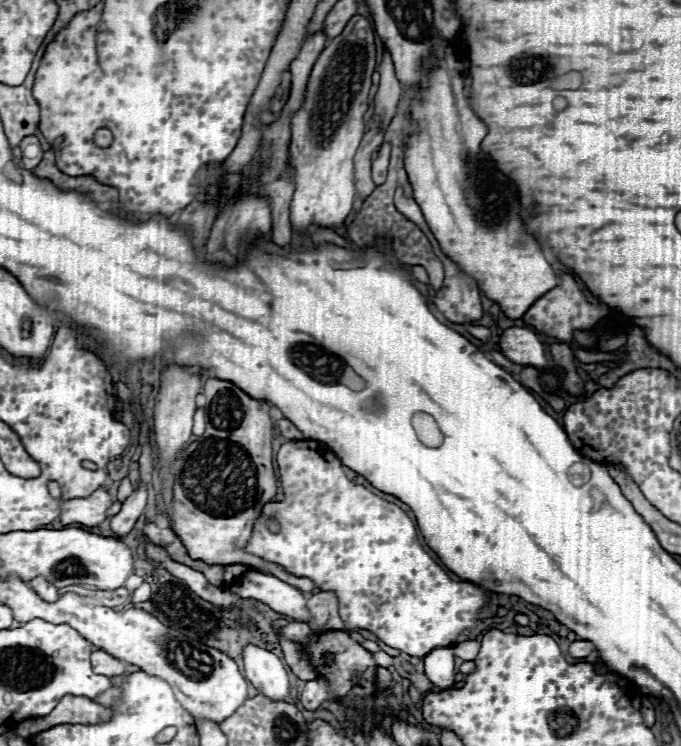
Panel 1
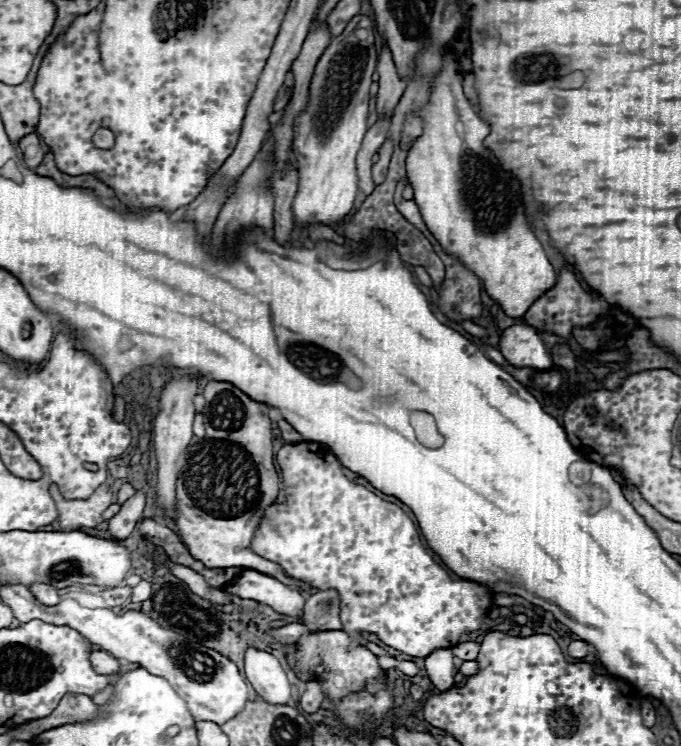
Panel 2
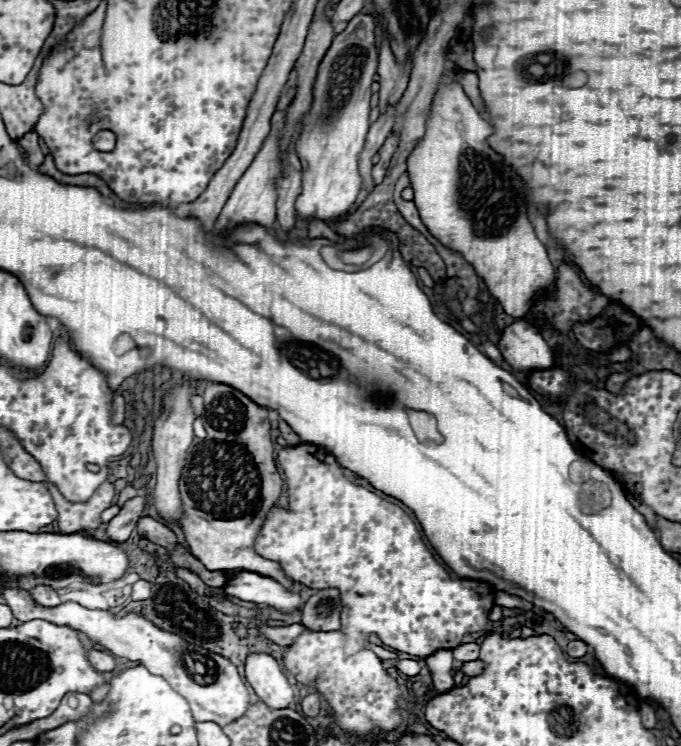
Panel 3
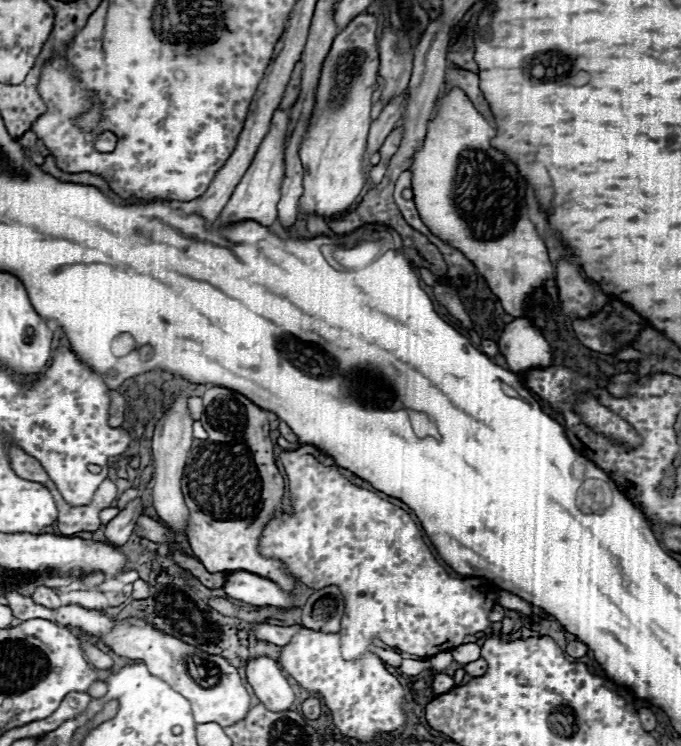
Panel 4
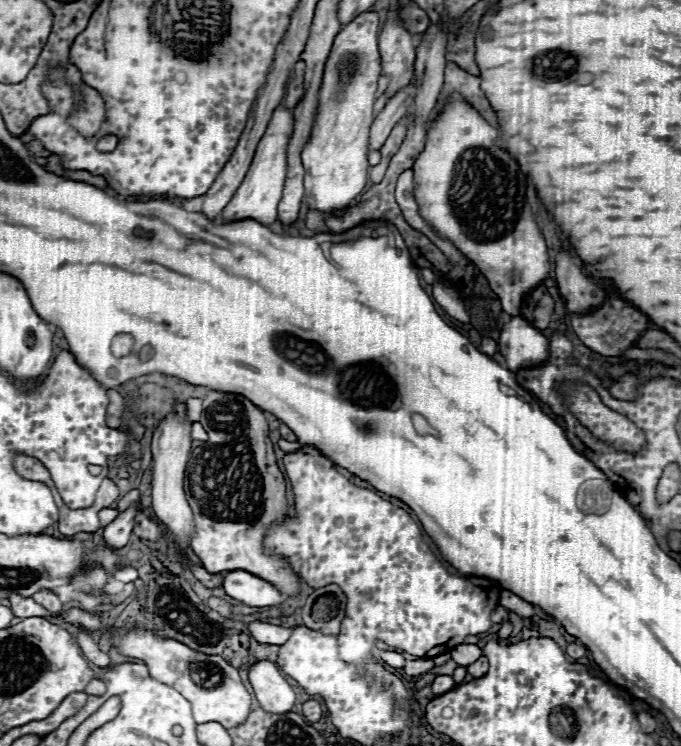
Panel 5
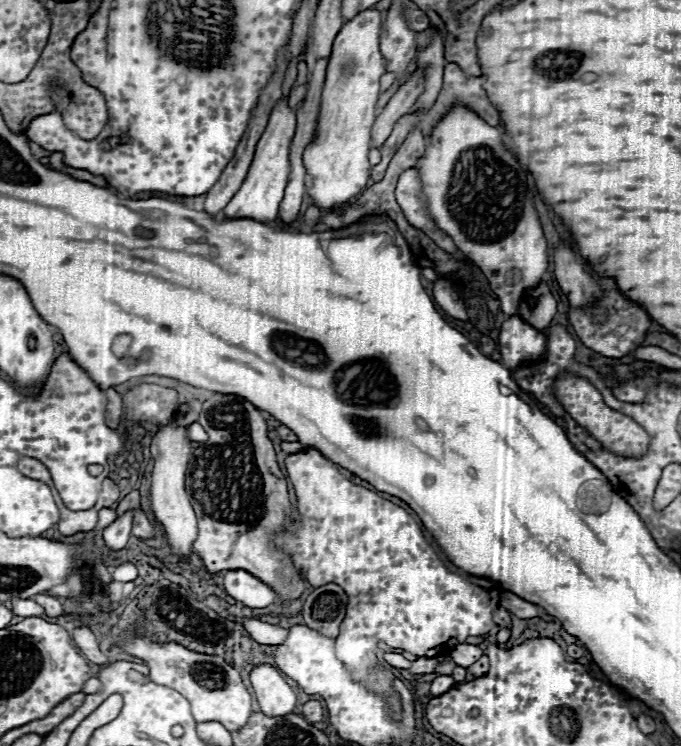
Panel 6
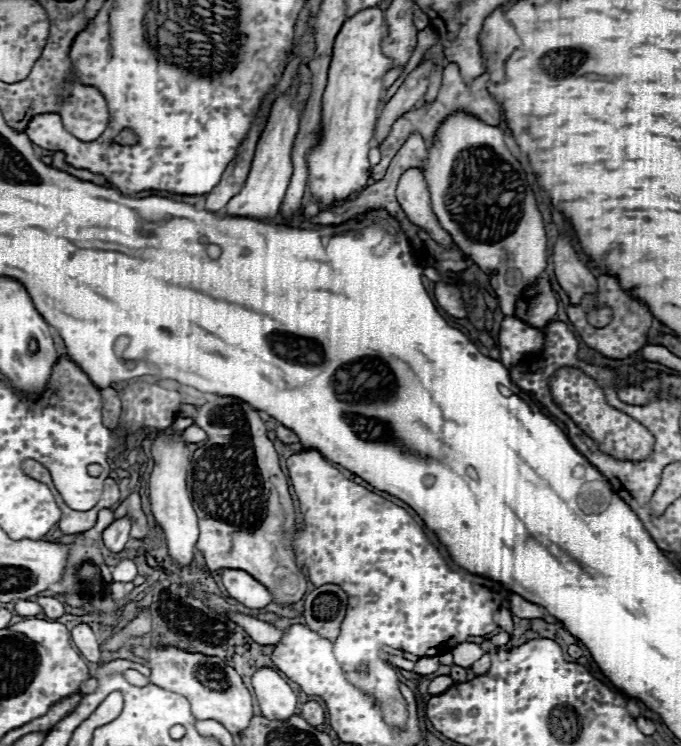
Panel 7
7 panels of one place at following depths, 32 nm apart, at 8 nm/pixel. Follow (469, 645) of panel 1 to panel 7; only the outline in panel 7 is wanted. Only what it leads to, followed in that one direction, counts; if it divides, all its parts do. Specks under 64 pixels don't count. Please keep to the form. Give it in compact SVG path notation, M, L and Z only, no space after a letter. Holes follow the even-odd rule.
M462 642L460 646L456 646L452 650L454 664L462 666L462 668L470 668L482 654L484 654L484 650L478 644L470 644L470 642Z

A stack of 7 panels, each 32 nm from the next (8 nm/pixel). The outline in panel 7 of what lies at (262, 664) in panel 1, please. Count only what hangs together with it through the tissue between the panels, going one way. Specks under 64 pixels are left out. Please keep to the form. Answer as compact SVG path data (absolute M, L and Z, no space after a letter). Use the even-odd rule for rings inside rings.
M262 666L252 674L252 686L266 718L290 718L296 710L296 694L278 674L278 670Z

